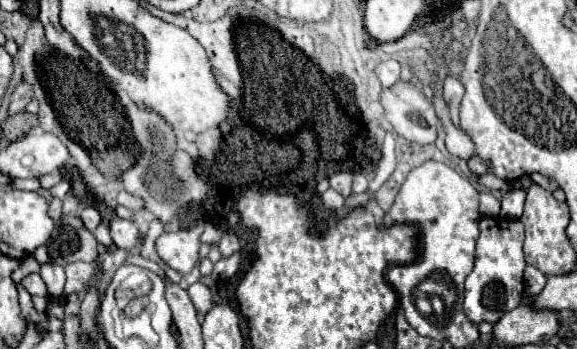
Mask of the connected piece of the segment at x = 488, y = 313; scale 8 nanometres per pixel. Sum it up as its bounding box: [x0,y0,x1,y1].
[465,217,525,323]

